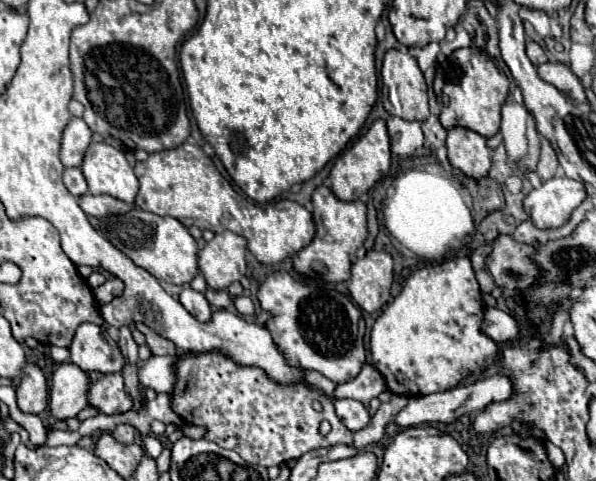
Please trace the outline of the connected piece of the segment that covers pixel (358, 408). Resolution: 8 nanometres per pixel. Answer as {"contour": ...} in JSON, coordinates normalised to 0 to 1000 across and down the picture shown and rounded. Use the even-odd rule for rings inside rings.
{"contour":[[[562,830],[562,846],[565,846],[565,859],[569,859],[569,871],[576,875],[576,884],[586,896],[602,896],[602,892],[619,884],[622,867],[619,867],[616,846],[606,834],[592,834],[592,830],[565,834]]]}

